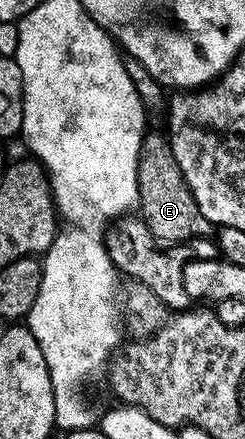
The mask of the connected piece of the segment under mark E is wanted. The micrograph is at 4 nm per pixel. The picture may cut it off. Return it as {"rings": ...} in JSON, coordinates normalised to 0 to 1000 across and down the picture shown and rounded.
{"rings":[[[604,296],[580,314],[563,351],[563,451],[567,490],[653,560],[763,556],[776,544],[869,535],[873,515],[824,487],[808,460],[792,460],[743,378],[727,378],[727,360],[710,360],[710,342],[665,298]]]}

